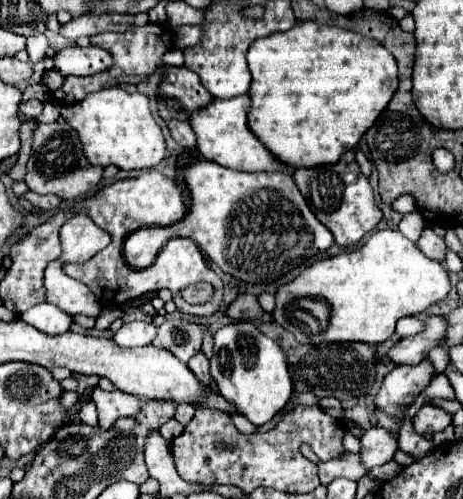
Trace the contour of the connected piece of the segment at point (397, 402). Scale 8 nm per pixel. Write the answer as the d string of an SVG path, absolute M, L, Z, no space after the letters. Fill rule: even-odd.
M424 359L418 365L396 365L382 381L374 405L386 415L396 415L404 413L414 399L426 389L430 379L434 377L434 369Z

